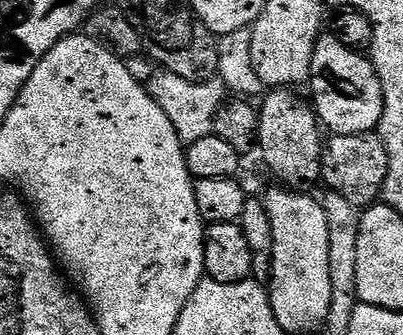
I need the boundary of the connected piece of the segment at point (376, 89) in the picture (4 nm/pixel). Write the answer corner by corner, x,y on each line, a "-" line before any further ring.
323,34
318,37
316,50
312,54
312,66
308,81
312,107
318,119
331,133
360,136
373,133
384,114
384,90
374,62
369,55
357,52
341,35

